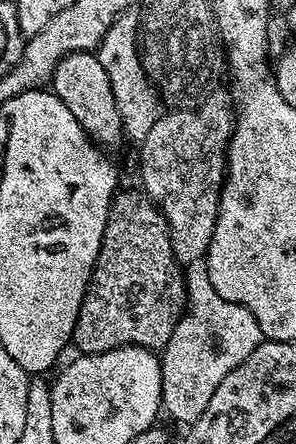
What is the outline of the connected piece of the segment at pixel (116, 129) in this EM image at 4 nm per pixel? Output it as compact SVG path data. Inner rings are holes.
M85 50L64 56L64 60L56 64L52 93L64 104L64 108L68 108L68 112L72 112L72 116L76 116L76 124L80 124L80 128L84 128L86 135L99 147L111 148L118 141L123 141L124 127L120 108L116 106L116 96L112 92L112 80L108 80L108 72L104 72L104 64L100 64L97 53Z

